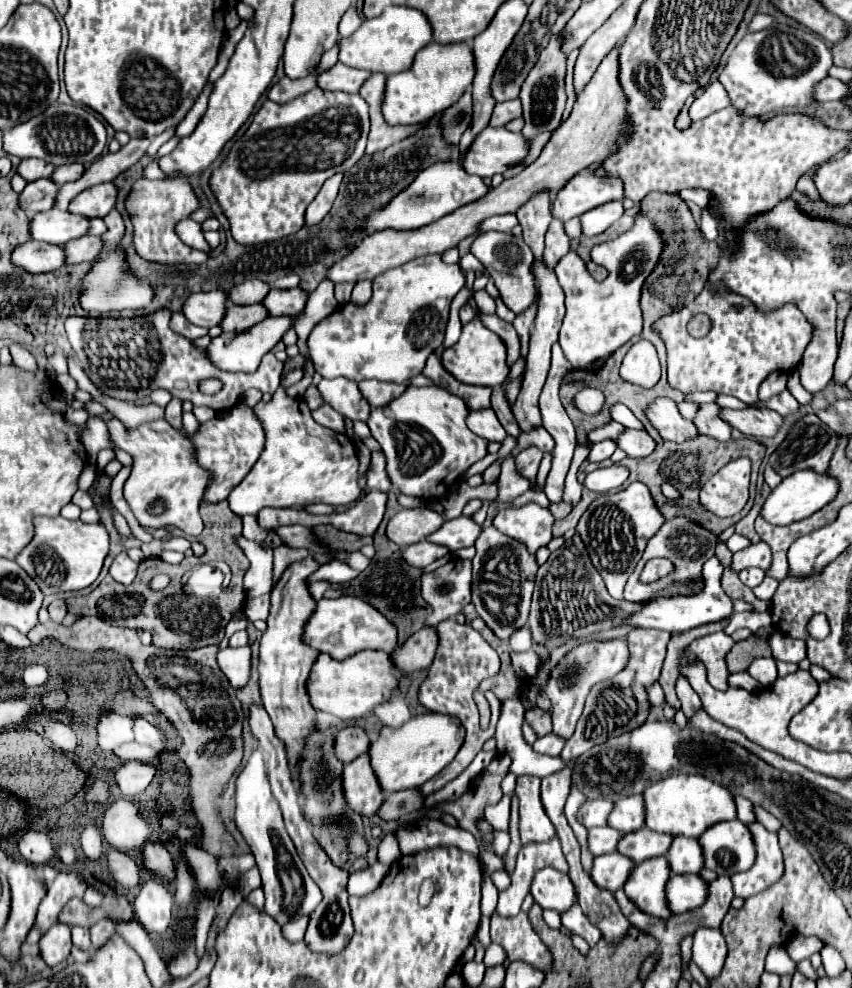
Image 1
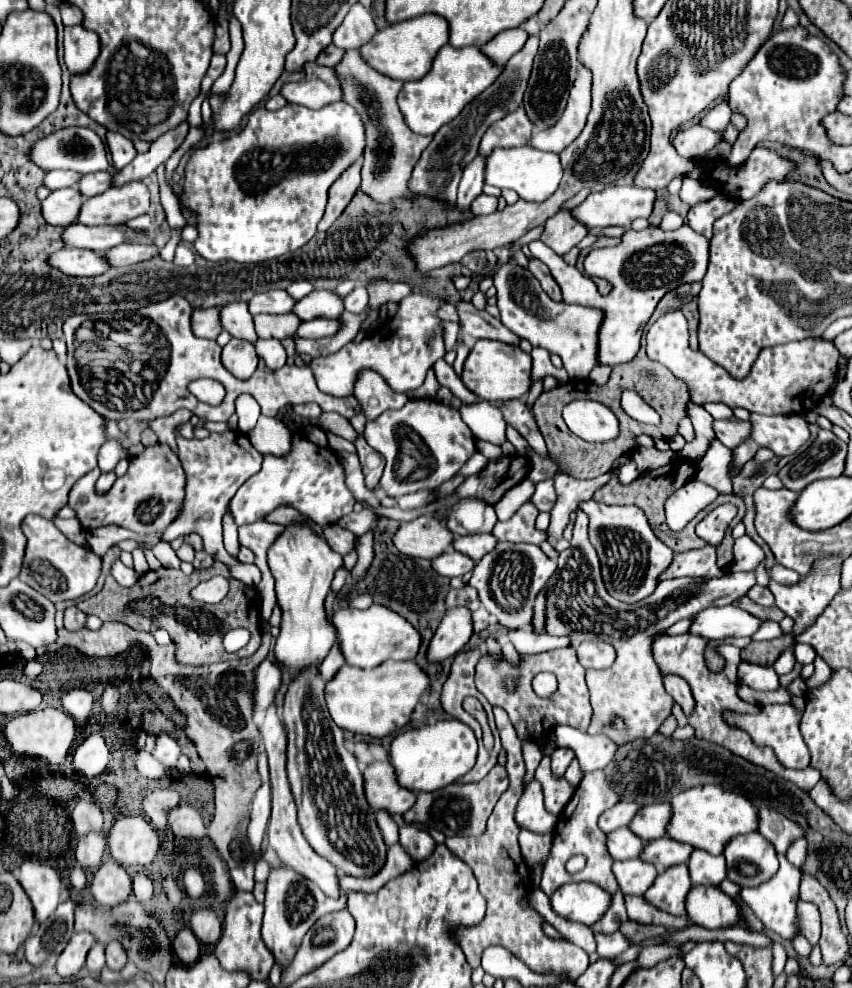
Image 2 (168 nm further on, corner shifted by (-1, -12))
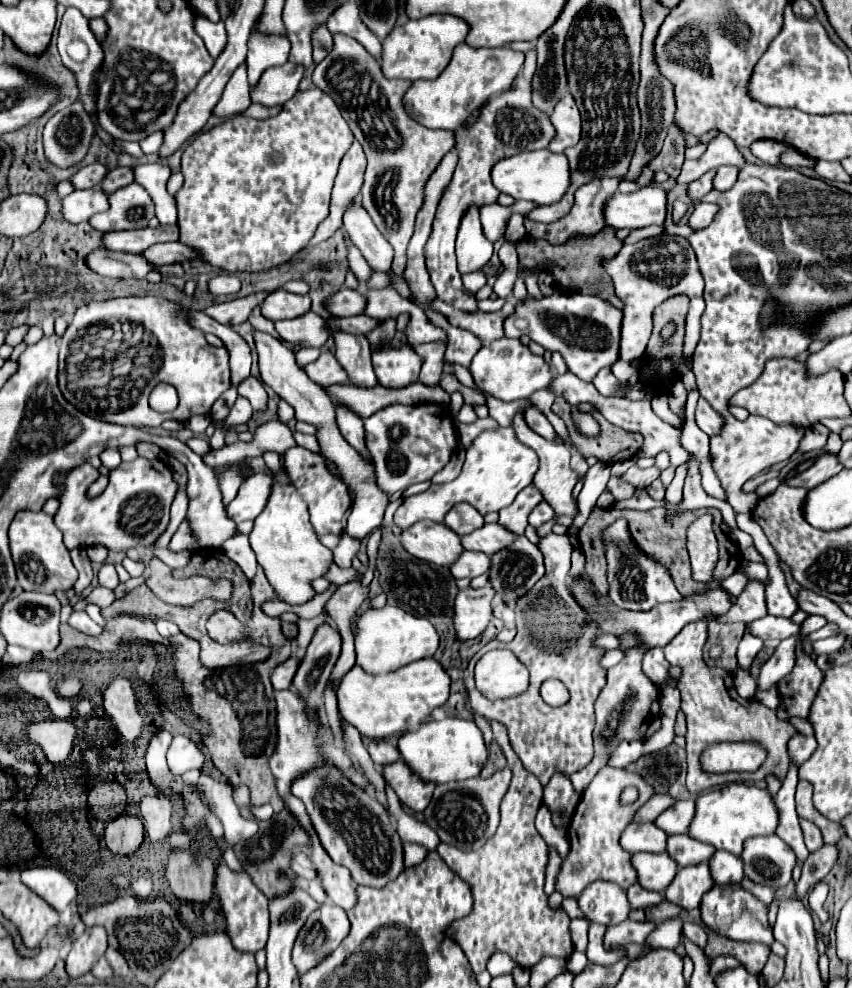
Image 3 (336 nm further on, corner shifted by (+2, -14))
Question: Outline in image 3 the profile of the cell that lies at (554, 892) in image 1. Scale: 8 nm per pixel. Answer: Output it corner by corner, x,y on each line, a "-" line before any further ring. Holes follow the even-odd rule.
595,880
577,896
579,910
589,922
597,924
621,924
629,914
629,902
625,892
611,882

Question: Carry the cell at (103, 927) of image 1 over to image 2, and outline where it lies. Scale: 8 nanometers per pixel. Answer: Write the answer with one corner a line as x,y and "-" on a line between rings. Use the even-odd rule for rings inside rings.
110,942
106,946
106,966
110,970
122,970
126,966
126,962
128,962
128,958
126,958
126,952
120,946
120,942

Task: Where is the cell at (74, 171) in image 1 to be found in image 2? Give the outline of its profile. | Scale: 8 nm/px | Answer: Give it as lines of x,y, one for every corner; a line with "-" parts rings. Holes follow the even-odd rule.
108,172
86,174
86,176
78,182
78,190
80,190
82,196
86,196
86,198
106,192
110,186
112,186
112,176
110,176

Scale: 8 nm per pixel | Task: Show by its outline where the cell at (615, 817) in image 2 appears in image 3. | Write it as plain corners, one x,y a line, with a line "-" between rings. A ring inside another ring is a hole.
657,794
657,796
651,796
635,814
633,814
633,820
631,822
653,822
665,808
669,808
675,800
671,796
665,796
665,794

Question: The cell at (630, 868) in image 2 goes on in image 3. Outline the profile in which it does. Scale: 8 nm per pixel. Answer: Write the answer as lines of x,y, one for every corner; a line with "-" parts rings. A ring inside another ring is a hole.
665,852
633,854
631,866
637,872
637,882
649,892
663,892
677,874
677,864
673,864
673,860
665,856

